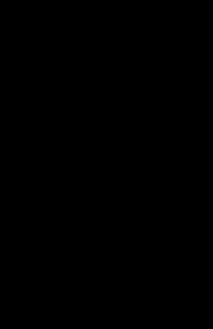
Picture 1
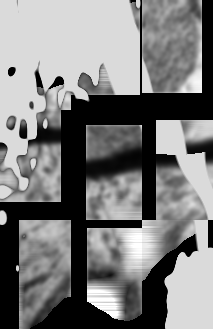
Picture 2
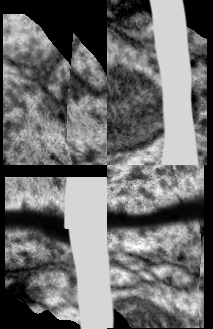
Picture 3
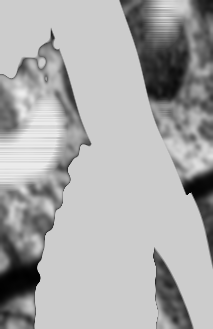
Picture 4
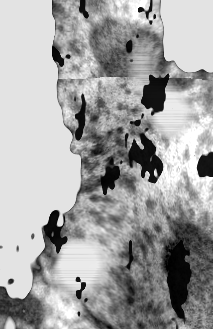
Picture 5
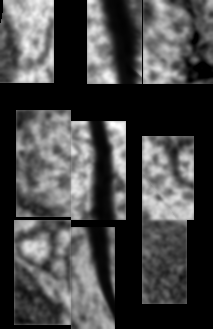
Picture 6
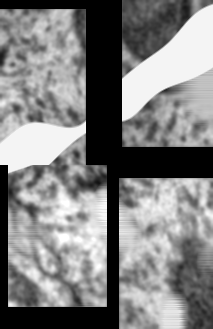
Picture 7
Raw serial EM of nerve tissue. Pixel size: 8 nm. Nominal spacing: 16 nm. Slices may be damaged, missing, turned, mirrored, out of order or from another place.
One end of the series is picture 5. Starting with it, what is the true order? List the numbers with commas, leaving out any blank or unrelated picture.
5, 7, 2, 6, 4, 3

